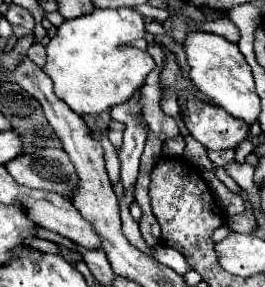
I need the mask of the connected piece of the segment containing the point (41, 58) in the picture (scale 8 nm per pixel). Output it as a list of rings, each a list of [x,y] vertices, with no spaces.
[[[34,43],[28,50],[27,56],[38,66],[43,67],[45,65],[46,51],[40,43]]]

